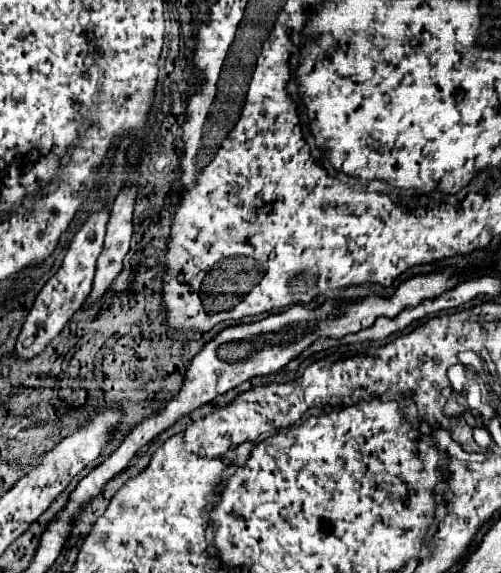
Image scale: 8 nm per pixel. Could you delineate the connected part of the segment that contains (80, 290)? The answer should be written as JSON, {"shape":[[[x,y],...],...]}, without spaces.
{"shape":[[[102,207],[102,209],[92,211],[88,215],[88,219],[84,221],[84,225],[80,227],[80,231],[70,241],[70,247],[66,251],[62,267],[42,287],[26,323],[24,323],[24,329],[22,329],[18,343],[16,343],[16,355],[18,357],[30,359],[30,357],[38,355],[62,331],[62,327],[68,323],[68,319],[84,305],[84,299],[92,291],[96,259],[98,259],[100,251],[104,249],[104,233],[106,233],[108,219],[110,219],[110,207]]]}

